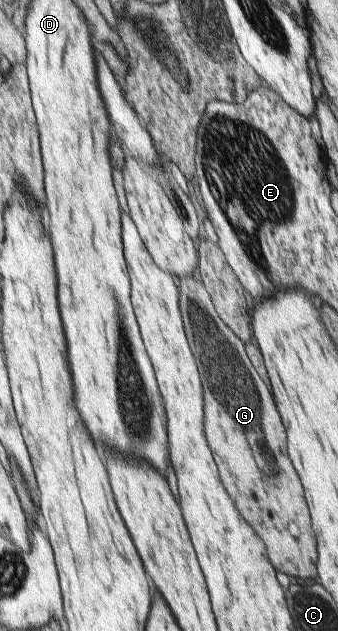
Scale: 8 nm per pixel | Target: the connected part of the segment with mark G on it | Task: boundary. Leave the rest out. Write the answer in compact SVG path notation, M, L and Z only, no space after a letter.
M181 277L179 281L179 311L181 311L181 321L183 321L183 329L185 329L185 335L187 335L187 341L189 341L189 347L191 349L197 350L199 352L198 359L201 361L201 366L203 371L201 371L201 377L206 377L206 383L203 383L203 433L205 433L205 439L207 445L209 445L209 451L213 455L213 461L217 467L219 473L219 481L223 483L229 499L233 501L239 515L244 518L246 522L252 529L256 531L257 535L261 535L261 541L265 541L265 545L269 545L269 561L273 561L273 569L275 571L281 571L285 575L293 575L293 577L303 577L303 579L313 579L315 577L315 539L313 539L313 531L309 527L309 517L307 517L307 507L305 507L305 501L303 501L303 493L301 493L300 478L297 479L295 475L295 467L289 461L286 452L286 433L284 431L283 422L280 420L279 414L276 410L276 405L273 401L272 385L264 385L263 381L255 367L249 363L247 355L245 355L244 343L241 343L233 331L225 325L224 320L217 315L213 304L211 303L211 298L207 295L204 285L195 280L194 277Z

